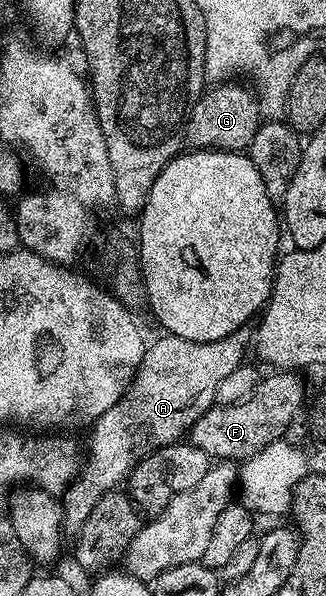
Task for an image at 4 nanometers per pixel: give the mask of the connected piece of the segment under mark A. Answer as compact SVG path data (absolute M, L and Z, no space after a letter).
M243 326L237 331L230 332L221 340L193 341L189 343L180 337L162 335L155 342L148 344L143 350L143 358L135 372L135 378L129 383L129 387L105 411L105 415L98 417L93 422L90 430L91 442L85 445L85 460L74 481L63 490L61 500L63 503L63 532L67 535L77 535L81 527L85 527L85 519L89 519L97 499L105 495L110 489L119 489L130 478L131 472L137 468L140 461L146 459L151 453L163 449L167 445L176 444L182 435L190 434L193 423L217 403L216 395L218 384L222 382L237 367L244 364L253 341L253 331L250 326Z

